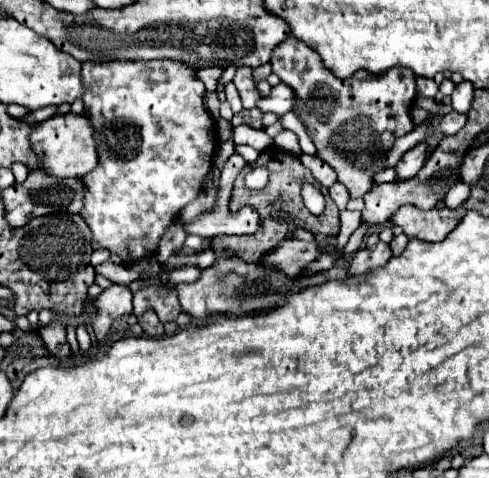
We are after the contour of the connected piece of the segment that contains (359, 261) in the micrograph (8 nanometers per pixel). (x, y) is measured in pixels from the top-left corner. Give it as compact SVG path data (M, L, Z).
M378 241L374 247L362 247L360 251L356 251L356 255L352 259L350 273L352 275L362 275L372 267L384 265L390 257L392 257L392 249L390 249L388 243Z

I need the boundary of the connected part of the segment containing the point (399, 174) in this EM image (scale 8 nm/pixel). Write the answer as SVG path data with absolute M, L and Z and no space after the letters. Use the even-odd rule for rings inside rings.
M418 143L414 149L404 153L404 157L394 167L396 169L396 179L406 181L406 179L416 177L416 173L424 165L424 161L426 161L426 147L424 147L424 143Z

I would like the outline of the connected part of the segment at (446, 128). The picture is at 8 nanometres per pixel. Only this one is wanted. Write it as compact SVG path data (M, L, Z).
M450 111L448 115L444 115L440 119L438 125L440 125L440 131L444 135L454 135L454 133L458 133L464 127L464 123L466 123L466 115L460 115L456 111Z

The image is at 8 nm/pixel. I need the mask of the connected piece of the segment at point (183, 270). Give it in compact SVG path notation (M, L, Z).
M182 265L182 267L174 267L168 271L168 281L170 285L178 285L178 283L192 283L196 277L198 277L200 269L198 267L188 267L188 265Z

